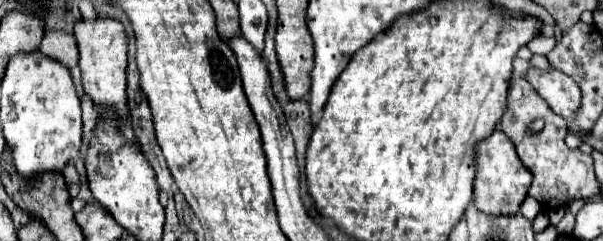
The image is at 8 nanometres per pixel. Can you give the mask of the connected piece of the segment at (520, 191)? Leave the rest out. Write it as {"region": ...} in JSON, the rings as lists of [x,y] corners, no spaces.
{"region":[[[494,129],[490,137],[476,143],[474,151],[476,151],[476,179],[474,179],[476,207],[484,213],[496,213],[496,215],[516,213],[528,195],[532,173],[528,173],[520,165],[518,153],[512,147],[512,141],[508,141],[508,135],[504,135],[500,129]]]}

